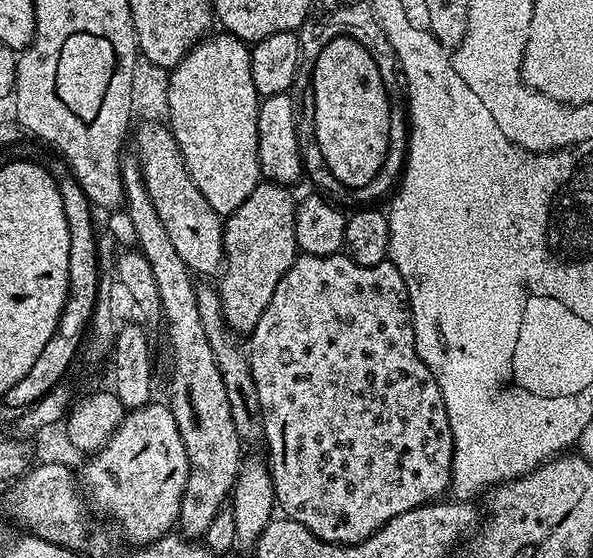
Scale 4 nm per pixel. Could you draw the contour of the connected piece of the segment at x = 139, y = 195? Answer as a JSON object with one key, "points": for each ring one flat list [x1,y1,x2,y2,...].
{"points":[[128,155,121,160,120,174,124,188,123,208,128,211,137,235,136,245,139,253,153,268,158,294,161,299,163,324,168,325,168,345,172,348,172,401,170,408,174,423,182,435,188,460,186,491,182,495,178,529,189,539,203,538,210,527,214,515,225,508,232,489,236,486,236,476,242,460,242,442,238,431,234,431,234,418,230,415,230,403,226,400,226,387,222,375,218,375,218,363,214,363,214,351,210,351,210,339,202,328,204,313,196,298,196,285,193,274,182,263,178,251,150,203,150,191,142,179,140,162]]}

